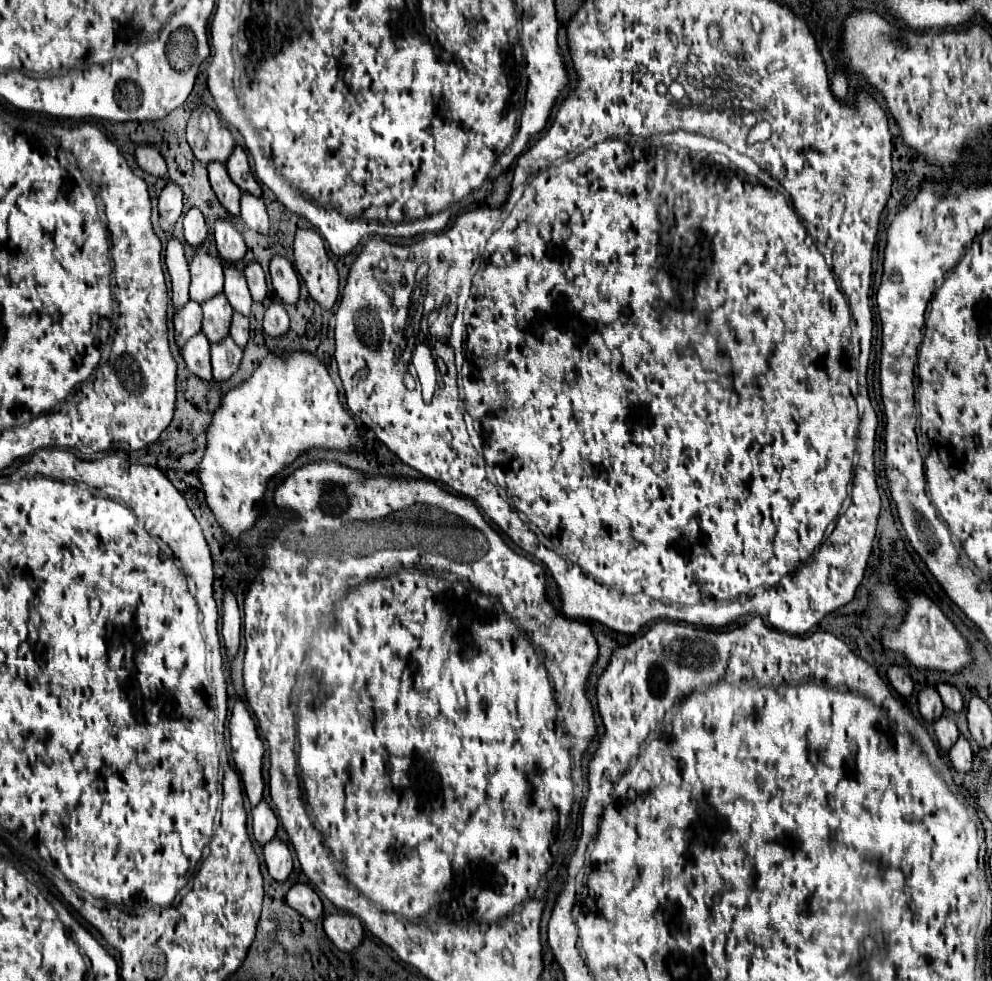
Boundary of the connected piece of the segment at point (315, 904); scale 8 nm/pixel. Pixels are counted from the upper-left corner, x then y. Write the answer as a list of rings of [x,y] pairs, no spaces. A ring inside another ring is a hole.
[[[294,884],[286,894],[286,902],[308,920],[316,920],[322,916],[322,900],[308,884]]]

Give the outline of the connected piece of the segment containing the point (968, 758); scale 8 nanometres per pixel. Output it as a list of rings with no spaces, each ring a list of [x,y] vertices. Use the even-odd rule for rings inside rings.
[[[960,736],[956,740],[956,744],[950,748],[950,762],[954,766],[956,772],[970,772],[972,768],[972,748],[970,748],[970,742]]]

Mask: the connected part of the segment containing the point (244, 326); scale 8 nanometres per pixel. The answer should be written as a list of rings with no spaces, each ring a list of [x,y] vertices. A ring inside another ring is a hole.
[[[234,312],[232,316],[232,326],[230,326],[230,336],[234,338],[234,342],[244,348],[246,342],[248,342],[248,316],[240,314],[240,312]]]

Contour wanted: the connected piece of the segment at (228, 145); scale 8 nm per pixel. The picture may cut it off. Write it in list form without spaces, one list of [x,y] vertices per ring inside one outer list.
[[[206,104],[192,112],[186,128],[186,138],[194,156],[204,164],[212,160],[224,164],[234,150],[234,138],[228,126],[220,120],[216,110]]]

